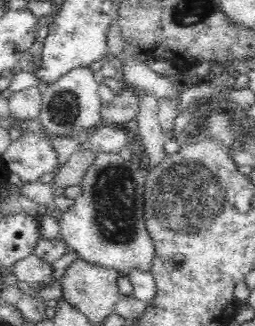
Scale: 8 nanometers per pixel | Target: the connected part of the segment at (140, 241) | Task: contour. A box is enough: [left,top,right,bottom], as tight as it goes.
[59,153,158,277]

